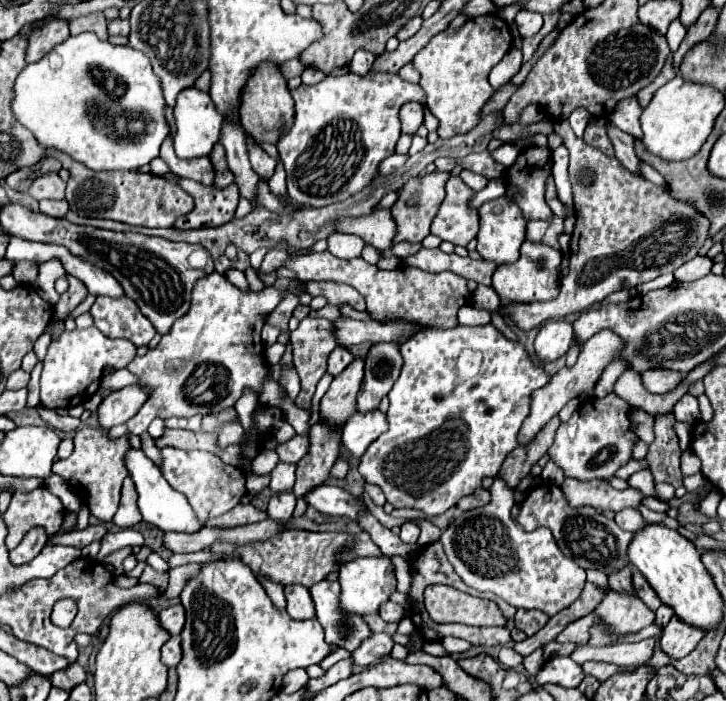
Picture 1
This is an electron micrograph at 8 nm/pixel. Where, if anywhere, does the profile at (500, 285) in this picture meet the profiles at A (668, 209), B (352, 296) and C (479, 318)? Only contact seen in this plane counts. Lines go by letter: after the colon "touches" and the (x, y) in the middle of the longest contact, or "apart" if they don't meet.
A: touches (536, 300)
B: apart
C: apart

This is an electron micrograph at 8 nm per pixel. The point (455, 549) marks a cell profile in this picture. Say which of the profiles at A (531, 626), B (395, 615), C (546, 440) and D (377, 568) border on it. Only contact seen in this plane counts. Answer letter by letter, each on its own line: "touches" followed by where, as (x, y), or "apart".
A: touches (536, 609)
B: apart
C: touches (504, 482)
D: apart

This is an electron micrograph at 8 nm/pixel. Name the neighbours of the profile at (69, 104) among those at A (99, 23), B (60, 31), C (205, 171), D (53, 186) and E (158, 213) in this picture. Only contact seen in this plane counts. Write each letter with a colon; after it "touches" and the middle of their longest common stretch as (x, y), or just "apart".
A: touches (92, 33)
B: touches (49, 51)
C: touches (162, 144)
D: apart
E: touches (86, 166)

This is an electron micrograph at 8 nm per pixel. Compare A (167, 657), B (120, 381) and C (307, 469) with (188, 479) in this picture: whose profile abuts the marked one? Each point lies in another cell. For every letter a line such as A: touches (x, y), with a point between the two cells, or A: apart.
A: apart
B: apart
C: apart

